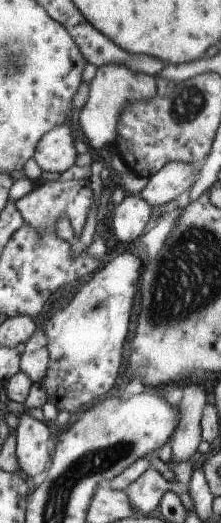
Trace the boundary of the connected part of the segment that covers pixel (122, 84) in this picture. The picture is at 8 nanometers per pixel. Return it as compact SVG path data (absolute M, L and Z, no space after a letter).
M104 64L97 67L93 78L89 81L88 98L84 105L78 110L78 122L82 134L86 136L90 148L94 150L103 149L106 144L114 145L116 140L116 122L120 116L120 110L124 108L126 102L132 100L148 100L157 94L155 89L155 78L142 74L142 72L132 72L126 66L120 64Z

